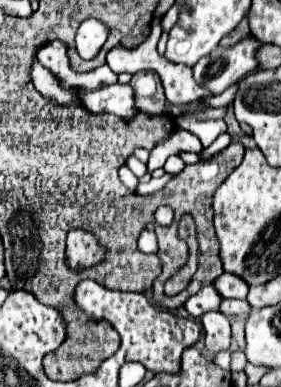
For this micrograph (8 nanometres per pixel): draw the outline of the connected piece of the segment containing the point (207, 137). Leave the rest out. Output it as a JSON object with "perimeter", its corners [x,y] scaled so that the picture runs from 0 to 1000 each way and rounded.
{"perimeter":[[[644,297],[641,302],[619,302],[616,315],[619,323],[626,323],[626,333],[690,344],[690,349],[712,359],[712,370],[719,370],[726,385],[733,385],[783,344],[808,339],[808,326],[794,307],[712,313],[712,307]]]}

